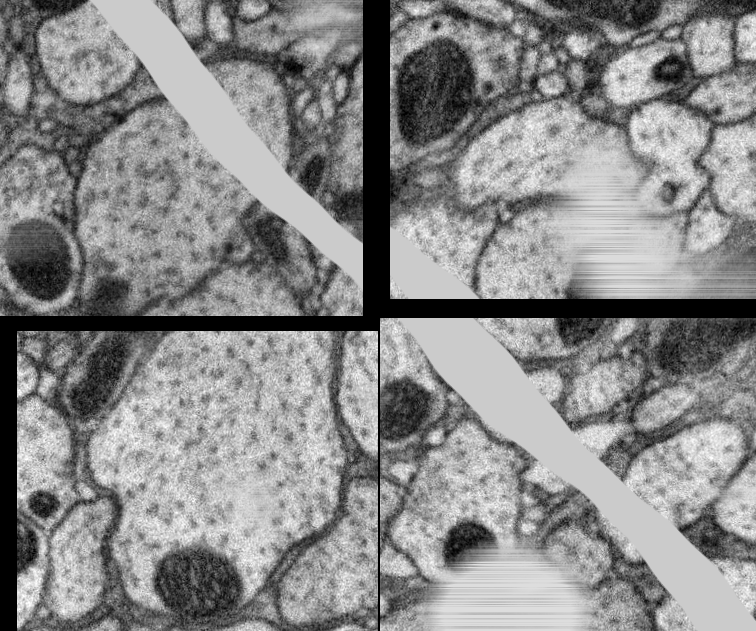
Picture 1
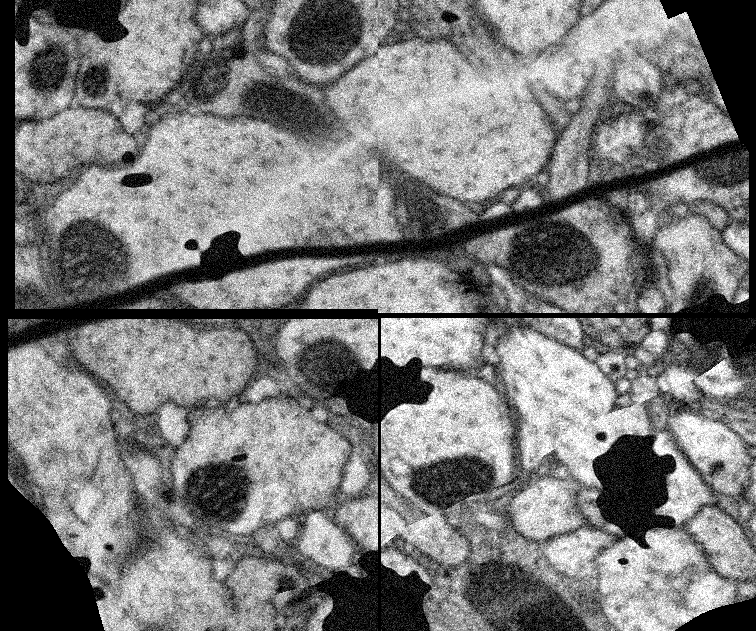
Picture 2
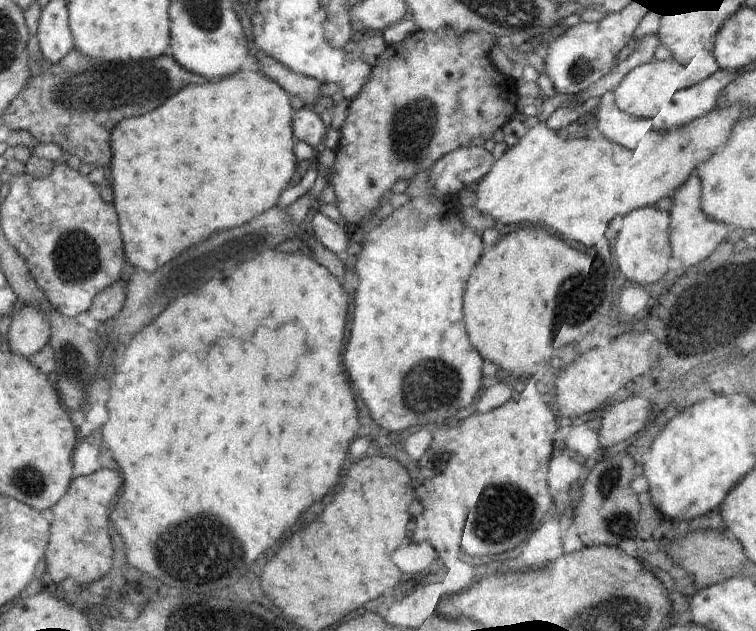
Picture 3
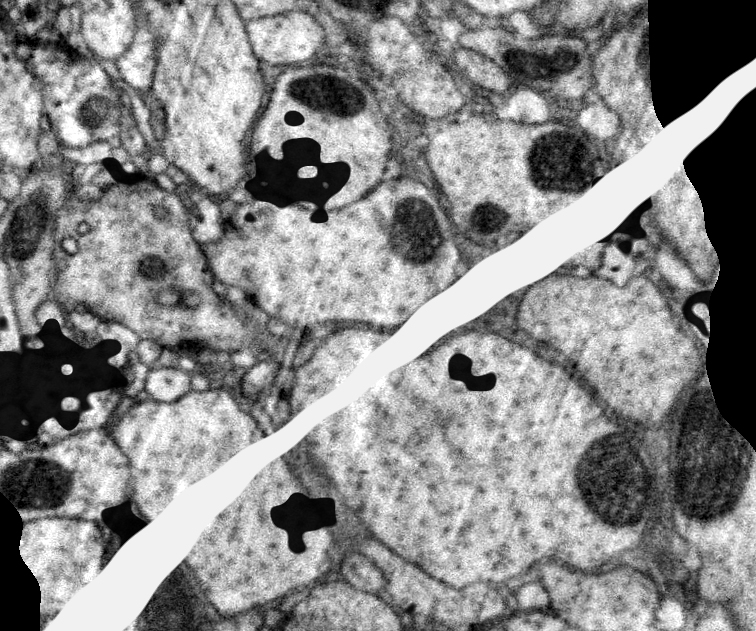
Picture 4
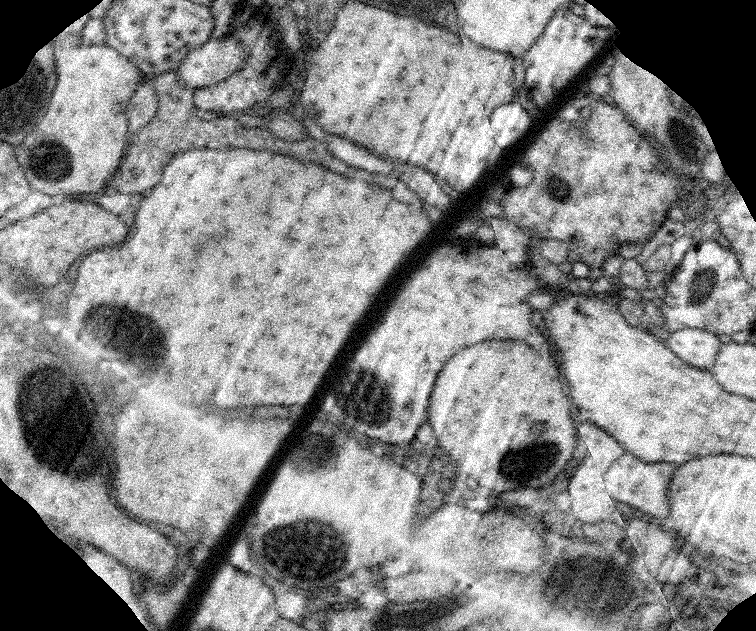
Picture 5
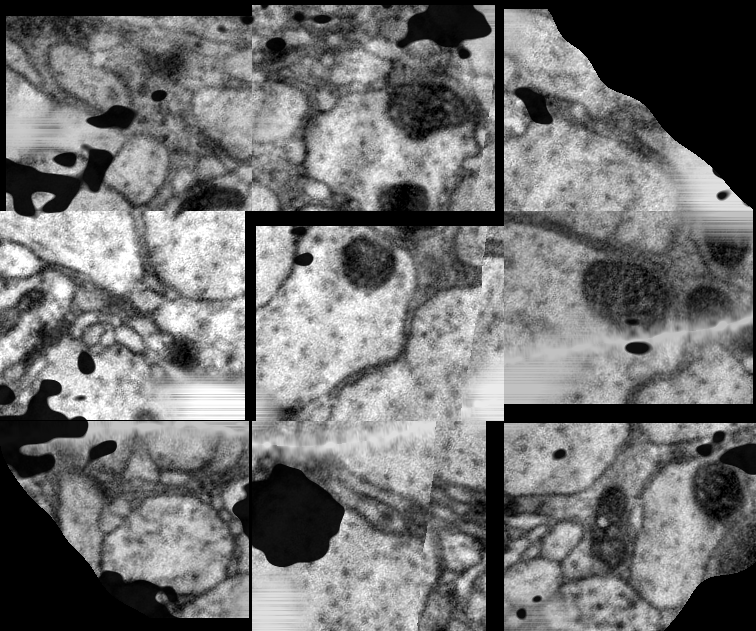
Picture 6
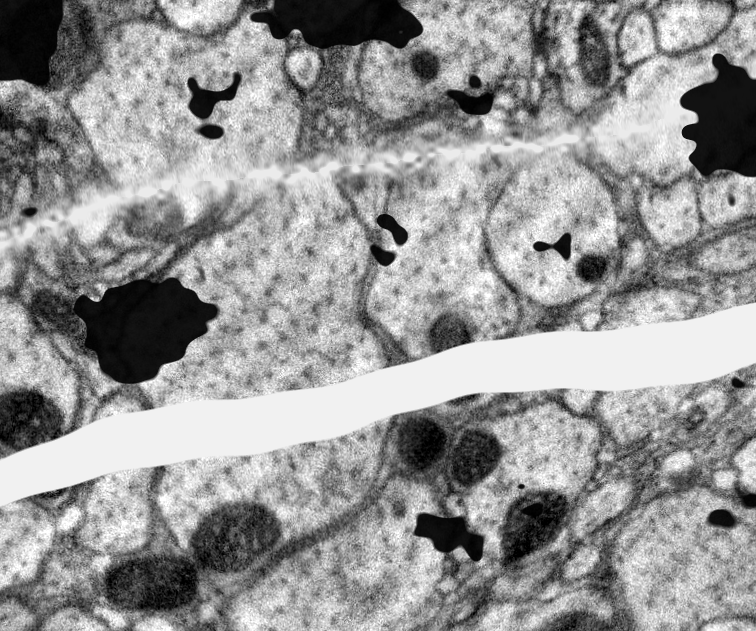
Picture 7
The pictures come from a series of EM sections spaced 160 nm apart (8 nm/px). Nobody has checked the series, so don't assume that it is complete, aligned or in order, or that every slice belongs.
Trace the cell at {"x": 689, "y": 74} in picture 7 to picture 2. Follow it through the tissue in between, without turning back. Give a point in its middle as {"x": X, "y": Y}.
{"x": 600, "y": 426}

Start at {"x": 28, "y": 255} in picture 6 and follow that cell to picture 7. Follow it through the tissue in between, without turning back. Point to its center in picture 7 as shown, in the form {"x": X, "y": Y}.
{"x": 637, "y": 37}

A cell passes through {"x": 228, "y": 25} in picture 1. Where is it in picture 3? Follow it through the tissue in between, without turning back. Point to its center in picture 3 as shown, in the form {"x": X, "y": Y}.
{"x": 207, "y": 38}

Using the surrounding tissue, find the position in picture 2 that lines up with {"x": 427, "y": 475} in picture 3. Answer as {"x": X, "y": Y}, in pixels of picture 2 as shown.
{"x": 257, "y": 406}

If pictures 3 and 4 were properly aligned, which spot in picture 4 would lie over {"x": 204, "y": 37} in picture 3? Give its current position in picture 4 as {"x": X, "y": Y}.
{"x": 84, "y": 485}

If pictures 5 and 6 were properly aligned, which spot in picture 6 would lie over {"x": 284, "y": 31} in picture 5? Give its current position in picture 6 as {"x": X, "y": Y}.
{"x": 462, "y": 605}

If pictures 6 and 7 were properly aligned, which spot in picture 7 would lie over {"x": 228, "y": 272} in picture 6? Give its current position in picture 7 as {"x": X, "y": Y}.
{"x": 512, "y": 227}

